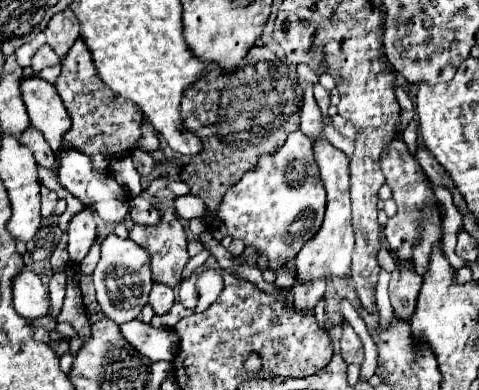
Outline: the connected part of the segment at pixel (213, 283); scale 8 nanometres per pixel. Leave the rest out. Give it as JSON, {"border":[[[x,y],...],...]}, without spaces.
{"border":[[[206,270],[196,282],[196,290],[200,294],[200,302],[194,312],[204,312],[218,298],[218,292],[222,292],[222,278],[218,278],[214,270]]]}

